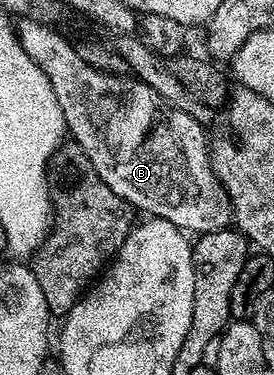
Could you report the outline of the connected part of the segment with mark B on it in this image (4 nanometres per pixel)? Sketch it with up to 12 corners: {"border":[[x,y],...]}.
{"border":[[46,22],[19,43],[66,129],[136,211],[232,225],[204,123],[90,66]]}

